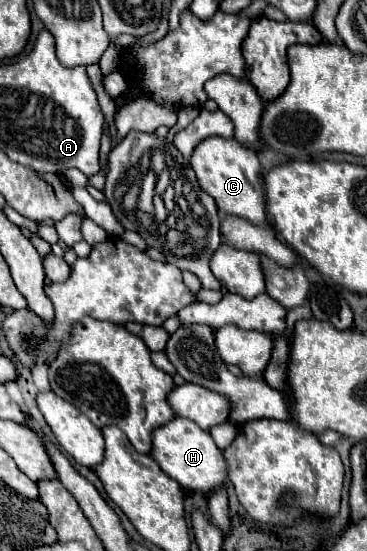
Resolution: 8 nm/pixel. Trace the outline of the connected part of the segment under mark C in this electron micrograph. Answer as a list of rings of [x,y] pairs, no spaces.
[[[211,137],[199,143],[195,155],[191,155],[191,167],[199,175],[199,183],[203,183],[205,191],[215,199],[221,211],[229,215],[239,215],[253,225],[267,223],[263,175],[255,151],[243,149],[243,145],[239,145],[235,139]]]

